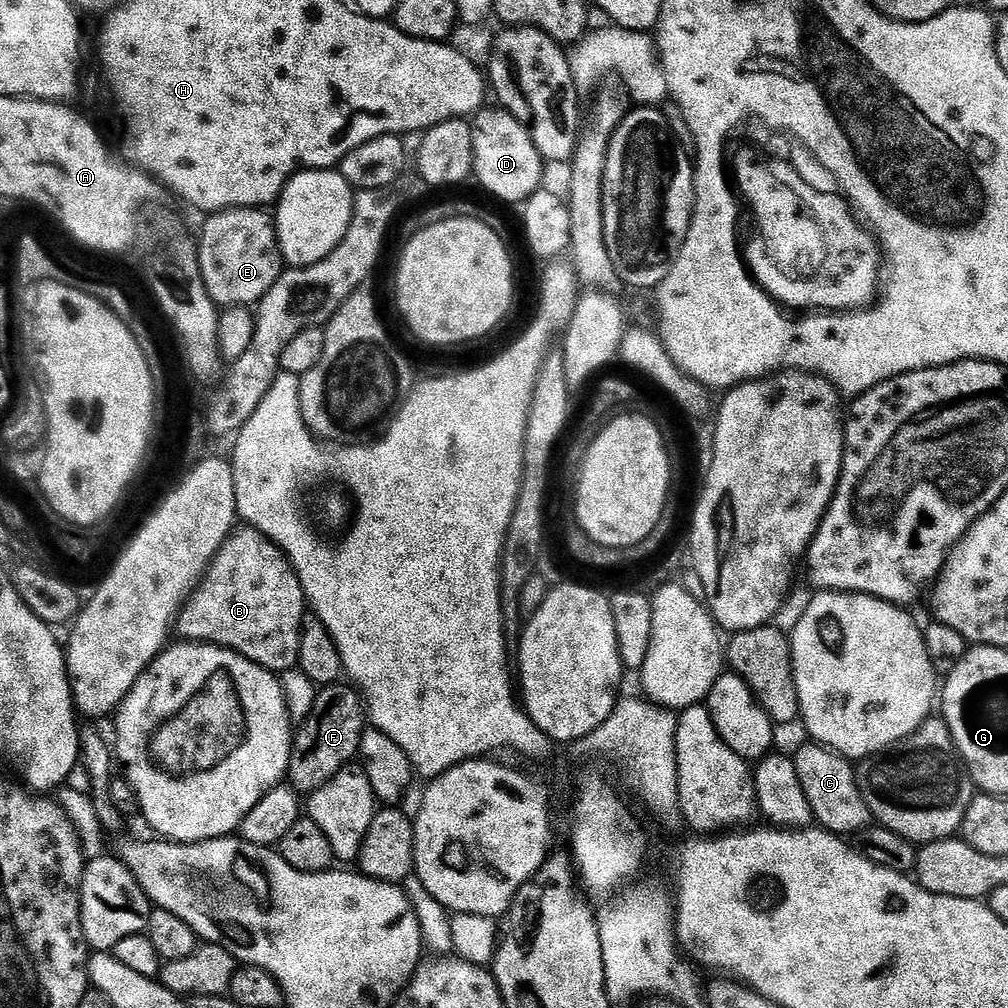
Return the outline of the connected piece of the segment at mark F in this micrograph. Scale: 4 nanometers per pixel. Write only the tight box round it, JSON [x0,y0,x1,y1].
[288,685,368,794]

